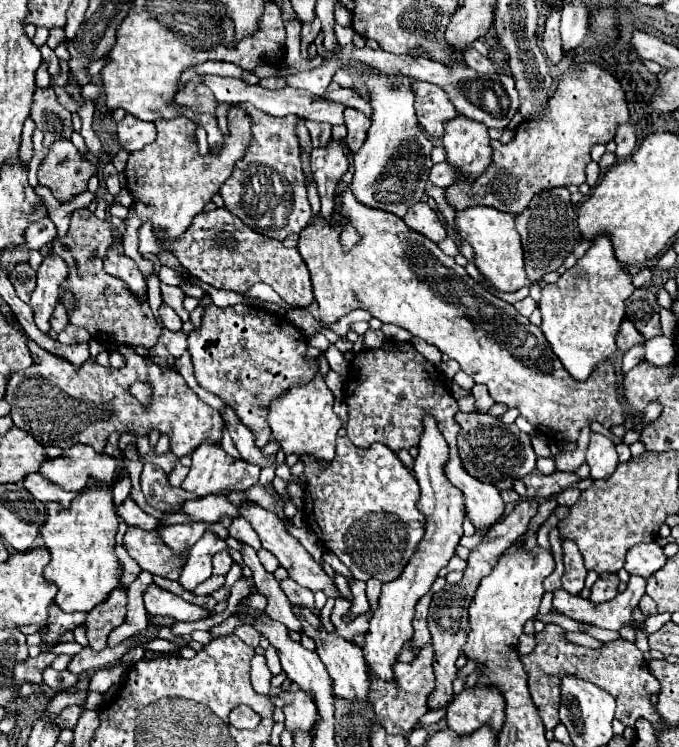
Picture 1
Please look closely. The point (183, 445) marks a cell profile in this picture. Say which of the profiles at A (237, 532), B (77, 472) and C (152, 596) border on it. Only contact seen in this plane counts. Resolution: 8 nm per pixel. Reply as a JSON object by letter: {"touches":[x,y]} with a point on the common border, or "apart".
{"A":"apart","B":{"touches":[85,444]},"C":"apart"}

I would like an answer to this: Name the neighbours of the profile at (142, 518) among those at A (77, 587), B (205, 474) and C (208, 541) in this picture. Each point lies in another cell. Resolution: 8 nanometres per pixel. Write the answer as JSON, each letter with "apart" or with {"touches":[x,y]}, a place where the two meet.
{"A":{"touches":[116,512]},"B":"apart","C":"apart"}

